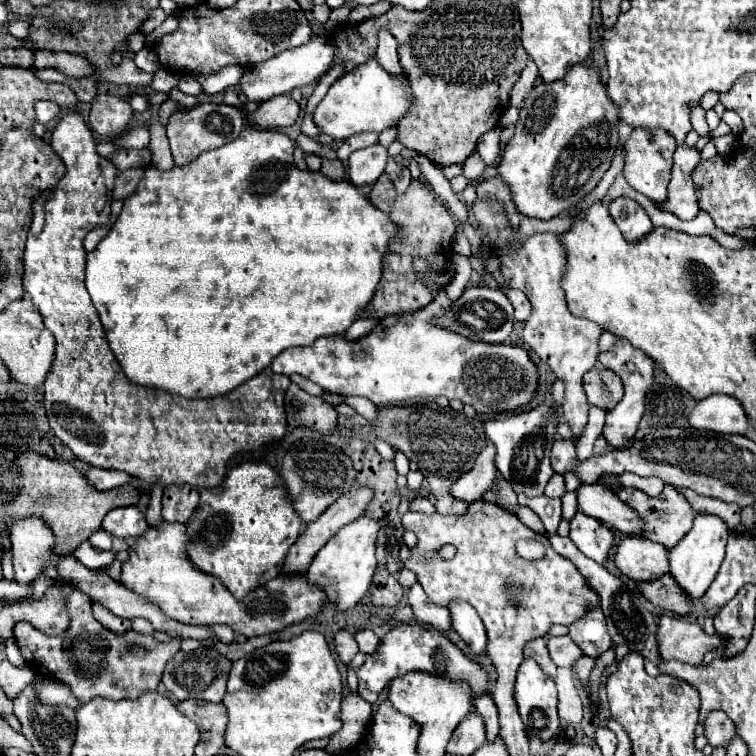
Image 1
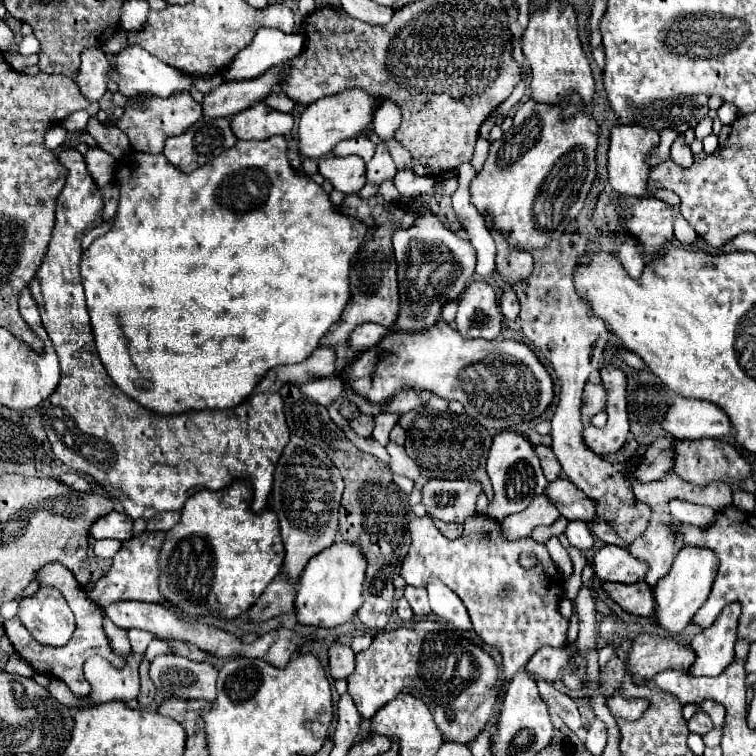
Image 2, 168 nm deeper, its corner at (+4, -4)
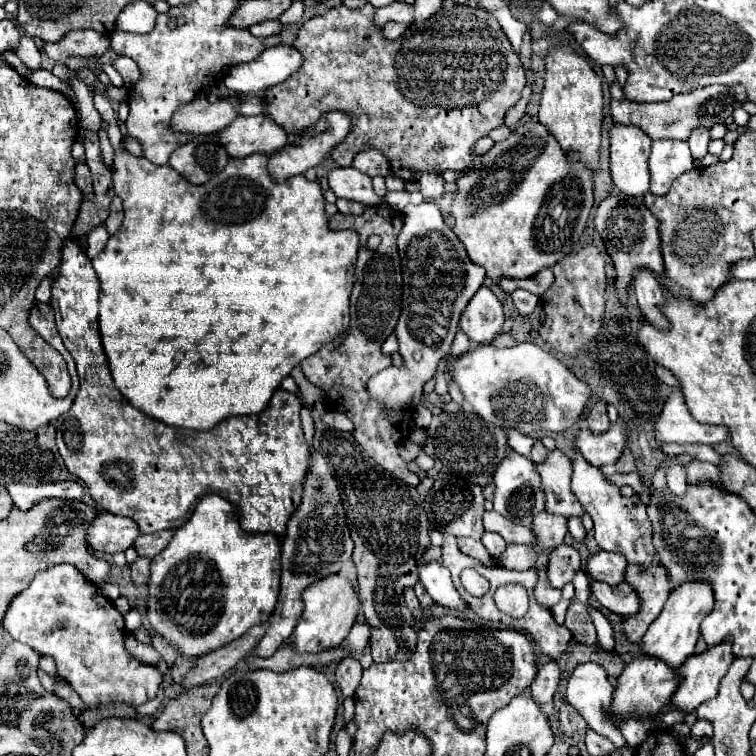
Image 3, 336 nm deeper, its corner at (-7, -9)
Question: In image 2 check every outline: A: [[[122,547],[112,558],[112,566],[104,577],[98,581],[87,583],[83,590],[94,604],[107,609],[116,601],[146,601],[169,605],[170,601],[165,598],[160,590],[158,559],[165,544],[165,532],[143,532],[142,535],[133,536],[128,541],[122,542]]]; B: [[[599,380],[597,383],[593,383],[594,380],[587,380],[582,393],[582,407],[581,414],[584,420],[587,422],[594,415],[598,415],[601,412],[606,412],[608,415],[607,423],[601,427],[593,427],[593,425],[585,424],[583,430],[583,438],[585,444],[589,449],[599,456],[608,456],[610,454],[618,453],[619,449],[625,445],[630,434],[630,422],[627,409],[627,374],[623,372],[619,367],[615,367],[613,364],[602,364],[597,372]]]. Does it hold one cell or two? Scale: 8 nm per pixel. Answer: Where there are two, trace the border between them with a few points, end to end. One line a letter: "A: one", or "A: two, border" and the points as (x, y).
A: one
B: two, border (598, 380), (602, 382), (606, 390), (606, 411)

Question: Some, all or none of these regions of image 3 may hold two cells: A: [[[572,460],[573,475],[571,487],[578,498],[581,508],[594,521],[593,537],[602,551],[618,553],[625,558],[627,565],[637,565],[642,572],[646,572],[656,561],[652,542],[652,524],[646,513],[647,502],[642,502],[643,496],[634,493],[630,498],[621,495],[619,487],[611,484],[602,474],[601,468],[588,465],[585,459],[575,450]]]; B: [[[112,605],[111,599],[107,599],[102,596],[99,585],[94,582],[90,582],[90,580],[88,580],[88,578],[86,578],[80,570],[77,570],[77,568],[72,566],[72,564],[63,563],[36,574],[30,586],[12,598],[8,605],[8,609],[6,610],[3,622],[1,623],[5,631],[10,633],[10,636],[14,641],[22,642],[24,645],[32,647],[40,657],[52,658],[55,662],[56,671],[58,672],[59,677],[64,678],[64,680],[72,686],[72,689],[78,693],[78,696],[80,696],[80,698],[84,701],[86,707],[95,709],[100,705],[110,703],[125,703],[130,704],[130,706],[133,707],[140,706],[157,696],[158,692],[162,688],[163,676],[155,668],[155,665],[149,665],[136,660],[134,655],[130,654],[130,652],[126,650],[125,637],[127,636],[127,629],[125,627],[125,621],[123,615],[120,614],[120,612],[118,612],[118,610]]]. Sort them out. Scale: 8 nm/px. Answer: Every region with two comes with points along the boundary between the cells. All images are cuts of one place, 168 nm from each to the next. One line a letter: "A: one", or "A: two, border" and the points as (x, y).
A: one
B: one

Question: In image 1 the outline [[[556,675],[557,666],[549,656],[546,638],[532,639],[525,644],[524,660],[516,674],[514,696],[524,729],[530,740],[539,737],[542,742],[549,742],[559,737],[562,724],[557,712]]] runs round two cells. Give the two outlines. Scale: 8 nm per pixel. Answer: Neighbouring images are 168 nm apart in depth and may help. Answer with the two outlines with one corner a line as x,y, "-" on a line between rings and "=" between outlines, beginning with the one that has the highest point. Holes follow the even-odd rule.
546,638
532,639
529,643
525,644
524,658
536,659
539,667
550,679
555,682
555,676
557,675
557,666
551,660
547,649
=
524,658
516,674
514,696
524,729
530,740
539,737
542,742
549,742
559,737
562,724
557,712
557,694
555,682
542,671
536,659

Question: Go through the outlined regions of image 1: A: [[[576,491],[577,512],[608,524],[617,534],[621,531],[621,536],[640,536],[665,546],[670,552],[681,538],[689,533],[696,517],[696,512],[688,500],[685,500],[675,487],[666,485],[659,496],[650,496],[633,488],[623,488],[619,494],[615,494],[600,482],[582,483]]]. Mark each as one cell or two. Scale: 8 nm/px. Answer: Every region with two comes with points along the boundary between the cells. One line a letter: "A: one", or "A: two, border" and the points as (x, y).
A: two, border (618, 494), (643, 523), (640, 535)

